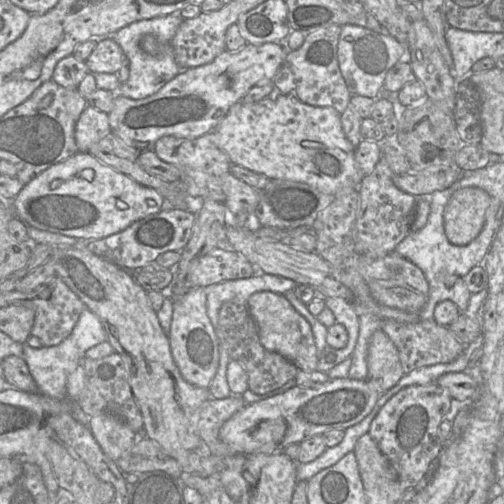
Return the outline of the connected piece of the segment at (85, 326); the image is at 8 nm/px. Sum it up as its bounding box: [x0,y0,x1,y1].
[19,308,107,408]

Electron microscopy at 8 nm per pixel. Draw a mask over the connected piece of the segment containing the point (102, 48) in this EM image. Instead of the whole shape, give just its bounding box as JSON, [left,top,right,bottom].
[85,40,125,73]

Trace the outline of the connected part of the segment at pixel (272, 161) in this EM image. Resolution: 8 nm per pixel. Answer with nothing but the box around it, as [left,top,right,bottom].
[214,94,364,196]

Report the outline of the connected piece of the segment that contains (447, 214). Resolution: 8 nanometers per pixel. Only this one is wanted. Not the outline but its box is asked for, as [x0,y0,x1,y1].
[444,187,490,246]

